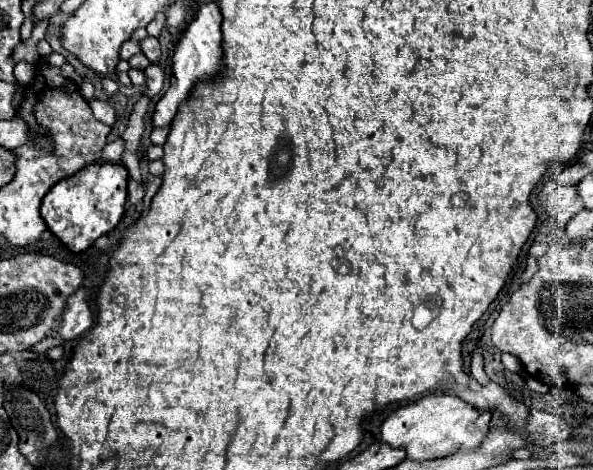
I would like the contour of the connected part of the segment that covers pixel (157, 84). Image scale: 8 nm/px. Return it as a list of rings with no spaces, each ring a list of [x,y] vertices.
[[[150,65],[144,69],[146,75],[146,83],[148,83],[148,95],[156,97],[160,93],[160,89],[164,87],[164,71],[156,65]]]

